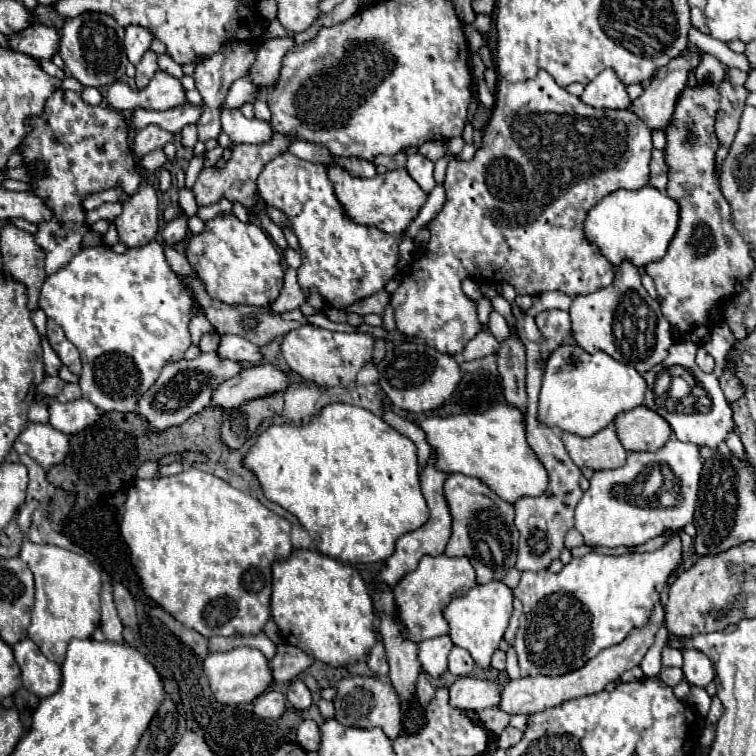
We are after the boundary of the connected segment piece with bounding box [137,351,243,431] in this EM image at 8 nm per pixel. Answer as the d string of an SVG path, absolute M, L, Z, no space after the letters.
M215 351L209 353L199 353L191 361L177 361L177 363L167 363L157 379L157 383L139 399L137 413L147 419L147 423L155 429L167 429L185 423L191 415L203 411L205 407L211 405L213 391L225 381L231 379L233 375L239 375L243 369L241 363L231 361L231 359L221 359Z

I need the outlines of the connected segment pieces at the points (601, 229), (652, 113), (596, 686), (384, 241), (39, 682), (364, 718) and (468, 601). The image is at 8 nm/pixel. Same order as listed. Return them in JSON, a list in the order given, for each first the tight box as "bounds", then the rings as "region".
[{"bounds":[585,187,679,267],"region":[[[643,187],[639,191],[613,191],[595,205],[585,221],[585,233],[591,243],[595,243],[601,253],[613,263],[619,265],[623,259],[629,259],[637,267],[643,267],[651,261],[659,261],[677,231],[679,223],[679,203],[667,193],[655,187]]]},{"bounds":[631,45,701,129],"region":[[[689,45],[683,55],[671,59],[665,67],[661,67],[661,71],[657,71],[657,75],[653,77],[653,81],[649,85],[645,85],[645,91],[639,99],[635,99],[631,103],[631,111],[637,113],[641,117],[641,121],[649,127],[649,129],[665,129],[671,115],[673,115],[673,107],[677,103],[677,97],[679,93],[687,87],[687,79],[689,79],[689,73],[697,69],[699,61],[701,61],[701,51],[695,47],[695,45]]]},{"bounds":[499,603,665,715],"region":[[[657,603],[655,609],[651,611],[651,617],[649,617],[649,623],[641,629],[633,629],[621,643],[613,645],[613,647],[607,647],[605,651],[601,651],[597,657],[593,657],[591,661],[587,661],[587,665],[583,669],[577,669],[573,673],[567,673],[567,675],[561,675],[561,677],[545,677],[545,675],[535,675],[535,677],[523,677],[523,679],[515,679],[515,681],[509,681],[507,687],[503,689],[503,695],[501,695],[501,703],[499,707],[511,715],[515,713],[523,713],[523,715],[531,715],[531,713],[539,713],[539,711],[545,711],[549,707],[557,707],[569,699],[575,699],[575,697],[583,697],[583,695],[591,695],[591,693],[599,693],[605,689],[607,681],[613,683],[613,681],[619,681],[619,677],[641,663],[643,655],[647,653],[647,649],[653,645],[653,639],[661,627],[665,619],[665,613],[663,613],[663,605]]]},{"bounds":[257,151,399,309],"region":[[[285,151],[263,167],[257,189],[269,207],[287,215],[287,223],[299,239],[303,263],[297,269],[297,279],[305,295],[315,287],[329,307],[345,309],[381,291],[385,283],[399,273],[397,239],[377,227],[353,223],[353,219],[345,215],[325,165],[297,159]]]},{"bounds":[15,639,61,699],"region":[[[31,639],[19,641],[15,647],[15,659],[21,667],[21,679],[23,687],[31,693],[35,693],[39,699],[45,699],[53,693],[57,693],[57,687],[61,687],[61,667],[53,661],[49,661],[39,647]]]},{"bounds":[333,677,401,741],"region":[[[345,677],[337,685],[337,695],[333,699],[335,703],[335,719],[345,727],[361,727],[361,729],[373,729],[379,727],[383,733],[393,741],[401,731],[401,701],[391,685],[389,679],[381,677]]]},{"bounds":[445,581,513,669],"region":[[[489,581],[485,585],[475,585],[465,595],[455,597],[445,609],[445,619],[449,621],[451,627],[449,637],[457,647],[467,649],[479,667],[487,669],[491,663],[491,655],[499,649],[511,613],[513,613],[513,591],[503,581]]]}]

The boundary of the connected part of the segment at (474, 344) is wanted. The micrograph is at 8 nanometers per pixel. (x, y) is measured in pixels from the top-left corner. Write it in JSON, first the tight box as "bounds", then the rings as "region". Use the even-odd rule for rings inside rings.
{"bounds":[461,329,499,361],"region":[[[483,329],[475,339],[471,339],[465,347],[465,351],[461,353],[461,357],[465,361],[473,361],[473,359],[479,359],[479,357],[485,357],[487,355],[495,354],[499,350],[499,342],[487,329]]]}

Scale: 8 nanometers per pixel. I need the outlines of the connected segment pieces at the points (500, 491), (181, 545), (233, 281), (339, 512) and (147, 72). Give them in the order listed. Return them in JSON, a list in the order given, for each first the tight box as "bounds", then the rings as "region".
[{"bounds":[421,405,549,503],"region":[[[497,405],[485,413],[467,413],[453,417],[427,417],[421,421],[429,445],[437,451],[437,469],[445,473],[463,473],[481,479],[501,499],[515,503],[521,497],[543,495],[549,473],[527,443],[525,413],[513,405]]]},{"bounds":[121,469,293,637],"region":[[[187,469],[183,473],[177,473],[177,475],[169,475],[169,477],[155,477],[155,479],[137,479],[131,489],[129,489],[129,495],[127,495],[127,501],[125,501],[125,515],[123,515],[123,521],[121,521],[121,535],[131,551],[131,561],[135,565],[135,571],[141,579],[141,587],[143,591],[155,601],[159,603],[165,611],[169,611],[177,621],[181,621],[185,627],[191,627],[195,631],[199,631],[201,635],[205,637],[213,637],[213,635],[235,635],[235,633],[241,633],[241,635],[257,635],[263,625],[269,621],[269,615],[271,615],[271,567],[273,563],[277,561],[285,561],[293,547],[291,547],[291,523],[283,517],[279,517],[277,513],[273,513],[271,509],[267,509],[259,499],[251,497],[251,495],[245,495],[241,493],[239,489],[231,487],[227,481],[211,475],[211,473],[205,473],[205,471],[199,471],[199,469]]]},{"bounds":[185,213,283,307],"region":[[[233,213],[205,221],[205,231],[187,241],[185,257],[211,299],[229,305],[269,307],[283,289],[283,267],[275,243],[255,223],[243,223]]]},{"bounds":[245,403,429,563],"region":[[[331,403],[305,425],[271,425],[247,453],[245,465],[261,481],[267,499],[297,515],[309,535],[319,537],[317,549],[343,563],[389,559],[395,551],[395,541],[429,519],[429,507],[419,485],[415,443],[363,407]]]},{"bounds":[135,51,159,89],"region":[[[147,51],[141,59],[141,63],[137,65],[137,75],[135,75],[135,83],[137,83],[137,89],[143,89],[149,79],[159,71],[159,65],[157,65],[157,53],[153,51]]]}]

